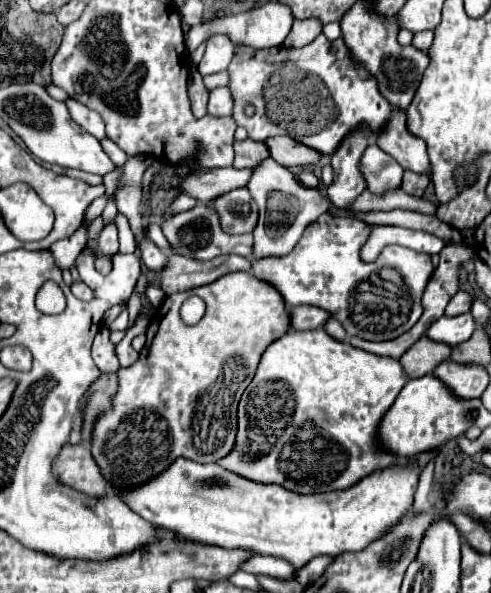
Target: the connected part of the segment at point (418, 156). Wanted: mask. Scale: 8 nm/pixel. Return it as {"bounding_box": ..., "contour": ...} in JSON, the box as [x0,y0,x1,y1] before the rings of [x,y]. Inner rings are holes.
{"bounding_box":[376,110,432,176],"contour":[[[396,110],[392,112],[392,122],[388,122],[388,130],[376,138],[376,144],[388,152],[404,170],[426,176],[432,174],[426,144],[422,138],[408,134],[404,126],[404,114],[396,114]]]}

